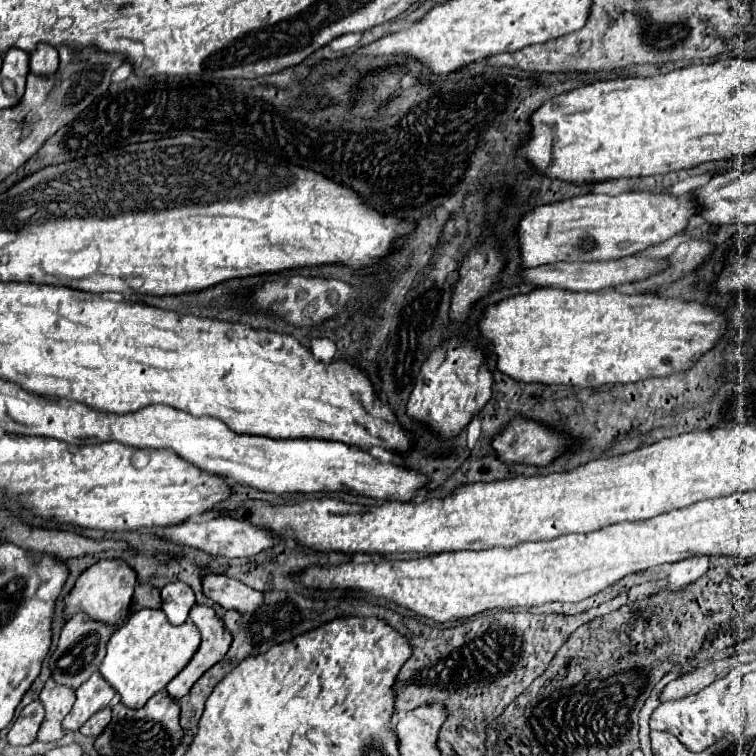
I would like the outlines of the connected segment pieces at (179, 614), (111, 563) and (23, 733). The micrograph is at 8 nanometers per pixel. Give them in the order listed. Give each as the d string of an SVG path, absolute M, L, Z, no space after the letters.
M172 582L162 588L162 610L172 624L182 624L194 606L194 592L184 582Z
M106 558L92 564L78 578L74 590L66 598L66 616L86 612L90 618L104 624L118 624L130 614L130 600L136 586L136 572L120 558Z
M34 700L32 704L28 704L20 716L16 718L14 726L8 732L8 742L12 746L26 746L32 744L36 740L36 734L40 730L40 724L44 720L44 706Z

